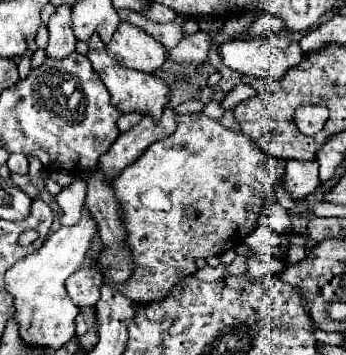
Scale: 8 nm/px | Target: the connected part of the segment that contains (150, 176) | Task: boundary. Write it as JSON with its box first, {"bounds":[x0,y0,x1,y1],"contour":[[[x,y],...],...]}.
{"bounds":[113,114,281,304],"contour":[[[179,114],[177,130],[151,144],[139,160],[123,168],[113,180],[113,190],[119,196],[127,224],[127,242],[137,264],[131,282],[121,292],[137,304],[159,302],[175,284],[195,274],[197,258],[221,256],[227,250],[235,250],[235,246],[257,228],[263,210],[269,204],[278,203],[275,184],[281,174],[277,170],[267,170],[267,160],[267,152],[261,152],[261,148],[241,130],[233,132],[205,114]]]}

